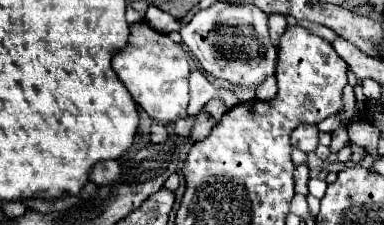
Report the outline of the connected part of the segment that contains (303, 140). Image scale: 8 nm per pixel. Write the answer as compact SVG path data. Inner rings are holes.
M301 123L293 133L291 133L291 145L305 151L305 153L311 153L315 151L315 147L319 145L319 129L315 125L305 125Z

